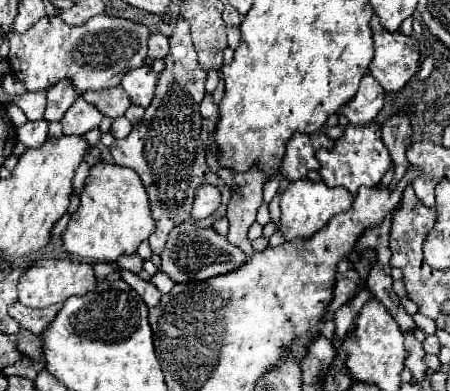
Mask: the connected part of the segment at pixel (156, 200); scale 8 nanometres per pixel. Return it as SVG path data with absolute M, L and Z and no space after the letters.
M179 16L173 34L169 38L169 54L165 56L165 70L159 74L159 82L155 88L155 98L151 106L145 110L145 116L139 124L133 126L131 134L123 140L115 140L109 150L119 166L133 168L139 178L143 180L143 186L149 194L151 204L151 216L155 220L155 232L149 236L149 244L155 254L163 252L163 244L167 240L167 234L181 222L191 220L191 208L195 200L195 190L201 184L211 184L219 188L221 192L221 206L203 220L203 226L211 226L217 218L225 216L227 202L231 198L231 188L219 180L217 174L213 174L207 168L205 162L205 150L203 142L199 138L201 134L201 116L199 116L199 102L205 96L205 80L207 74L201 70L197 52L191 42L191 32L187 20Z

